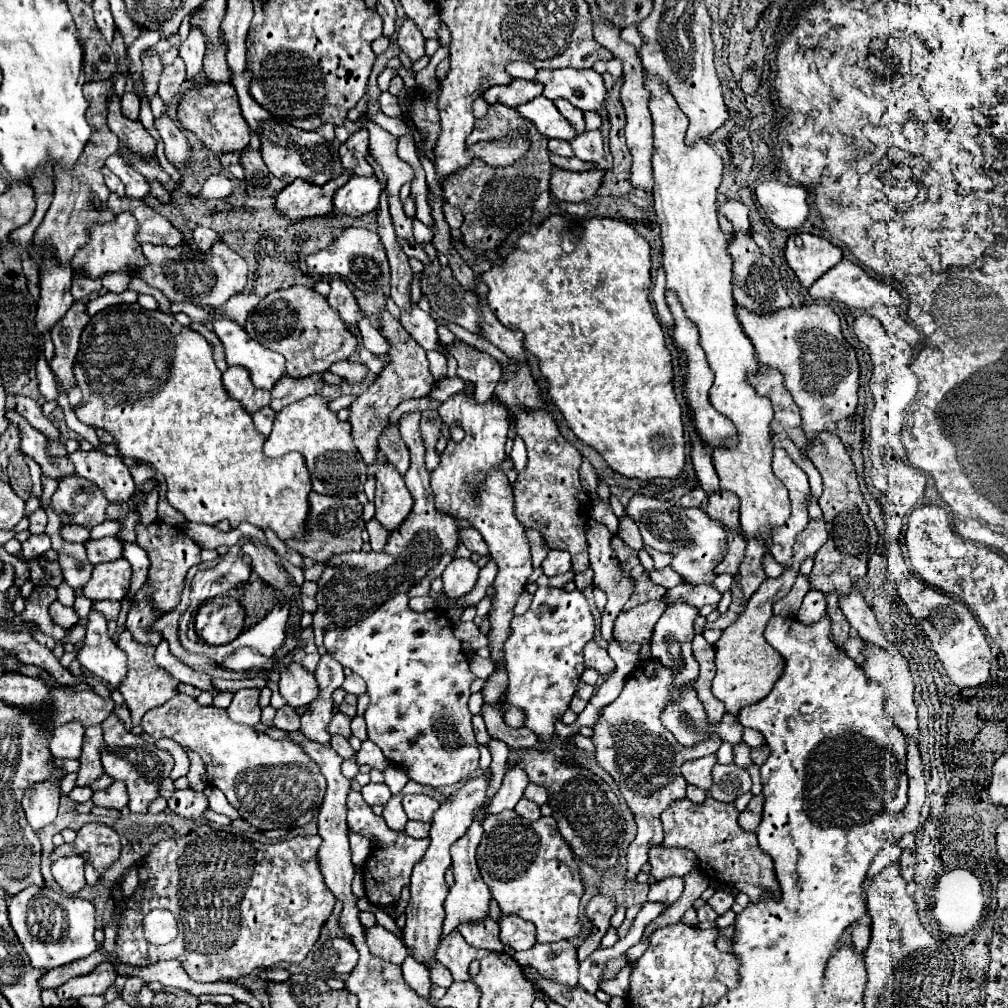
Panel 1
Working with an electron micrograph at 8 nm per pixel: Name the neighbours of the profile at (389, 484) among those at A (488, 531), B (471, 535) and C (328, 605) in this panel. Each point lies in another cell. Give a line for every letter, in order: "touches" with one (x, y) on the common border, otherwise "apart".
A: apart
B: apart
C: touches (411, 506)

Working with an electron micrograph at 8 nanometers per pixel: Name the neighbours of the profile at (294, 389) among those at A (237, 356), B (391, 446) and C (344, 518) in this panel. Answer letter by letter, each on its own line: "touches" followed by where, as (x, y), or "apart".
A: touches (277, 382)
B: apart
C: apart

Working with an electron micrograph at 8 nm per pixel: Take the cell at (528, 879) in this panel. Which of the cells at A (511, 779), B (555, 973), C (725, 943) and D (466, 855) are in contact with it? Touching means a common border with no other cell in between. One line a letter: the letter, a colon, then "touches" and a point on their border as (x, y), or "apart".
A: touches (499, 813)
B: touches (552, 941)
C: apart
D: touches (477, 862)

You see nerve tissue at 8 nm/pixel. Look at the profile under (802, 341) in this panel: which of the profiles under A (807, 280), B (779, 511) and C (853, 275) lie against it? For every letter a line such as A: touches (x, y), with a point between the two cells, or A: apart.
A: apart
B: touches (745, 334)
C: touches (823, 301)

